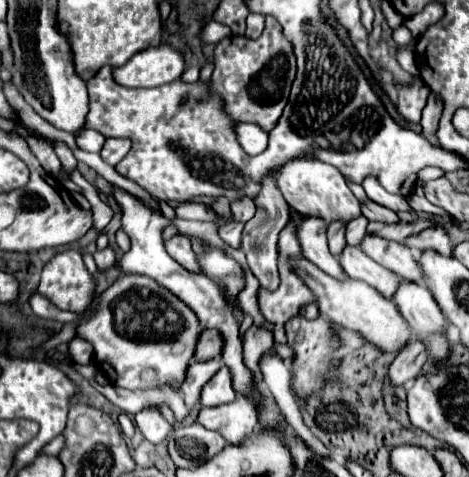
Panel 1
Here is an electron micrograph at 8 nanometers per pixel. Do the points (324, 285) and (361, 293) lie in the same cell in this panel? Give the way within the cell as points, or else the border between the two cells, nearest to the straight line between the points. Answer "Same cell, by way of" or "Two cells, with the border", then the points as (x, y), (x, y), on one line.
Same cell, by way of (343, 293)

